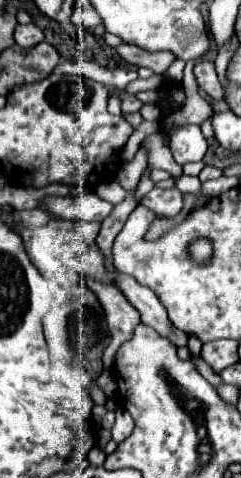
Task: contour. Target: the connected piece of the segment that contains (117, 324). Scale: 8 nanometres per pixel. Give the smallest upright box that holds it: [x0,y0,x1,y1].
[85,277,141,371]

